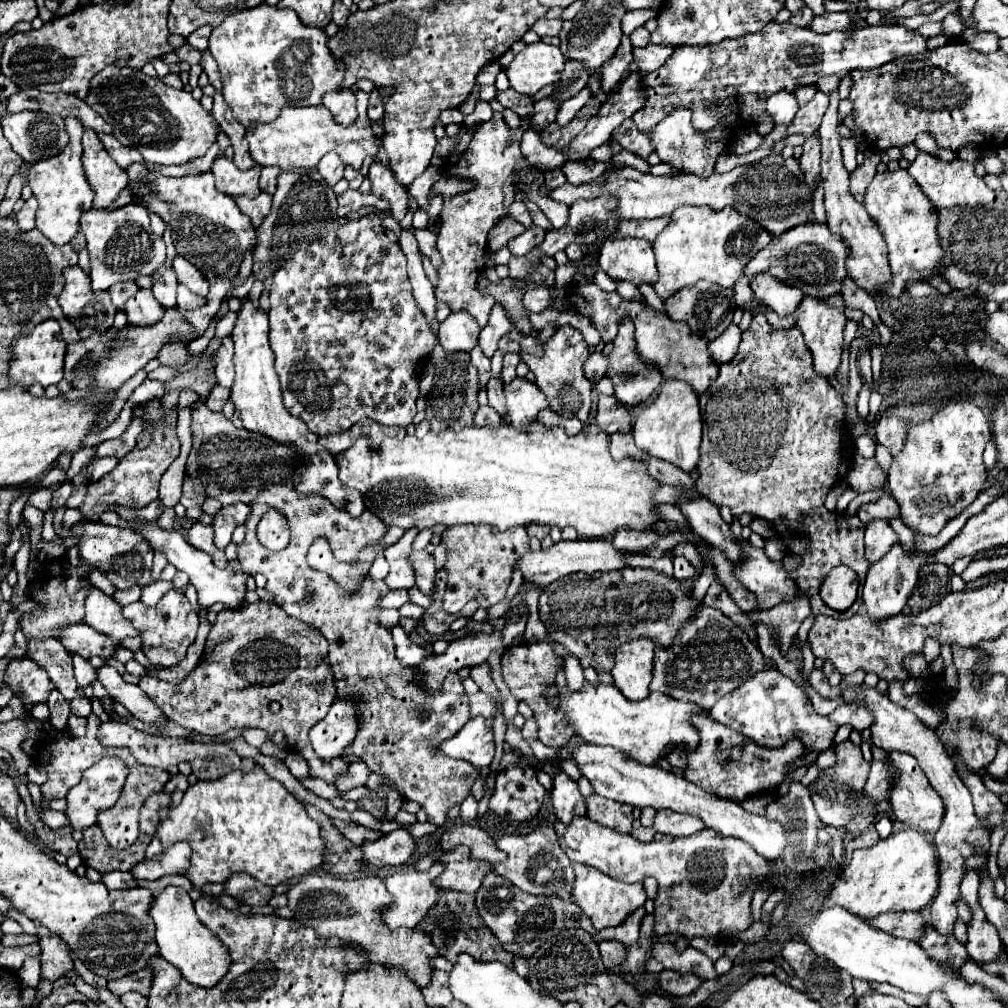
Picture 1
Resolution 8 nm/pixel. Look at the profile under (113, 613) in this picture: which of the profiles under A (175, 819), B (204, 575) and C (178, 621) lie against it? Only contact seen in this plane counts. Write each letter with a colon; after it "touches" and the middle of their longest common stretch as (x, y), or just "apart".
A: apart
B: apart
C: touches (131, 621)

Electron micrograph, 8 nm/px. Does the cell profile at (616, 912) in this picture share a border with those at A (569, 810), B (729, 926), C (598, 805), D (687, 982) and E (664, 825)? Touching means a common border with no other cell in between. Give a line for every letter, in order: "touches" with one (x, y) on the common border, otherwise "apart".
A: apart
B: touches (606, 873)
C: apart
D: apart
E: apart

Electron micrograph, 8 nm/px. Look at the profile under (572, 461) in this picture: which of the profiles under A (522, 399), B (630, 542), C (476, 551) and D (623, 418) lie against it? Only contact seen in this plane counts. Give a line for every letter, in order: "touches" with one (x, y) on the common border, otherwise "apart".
A: touches (515, 426)
B: touches (633, 529)
C: touches (489, 525)
D: touches (601, 428)

